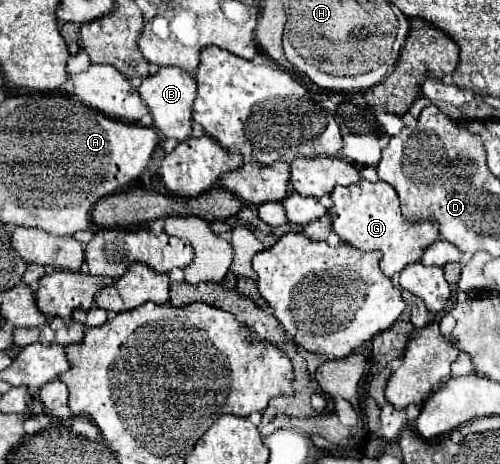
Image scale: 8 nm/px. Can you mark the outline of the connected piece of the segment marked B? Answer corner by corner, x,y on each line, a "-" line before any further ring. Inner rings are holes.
160,68
156,74
146,76
138,88
140,98
148,106
154,126
166,136
174,138
176,142
184,142
190,138
192,132
192,102
196,96
196,82
194,78
180,70
180,68

